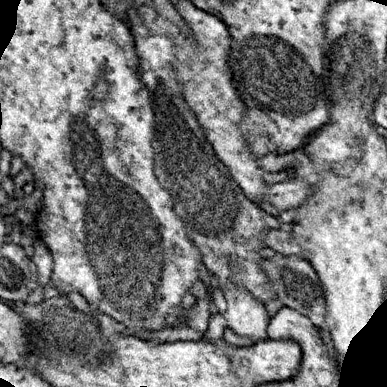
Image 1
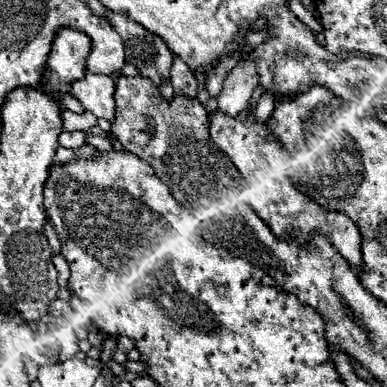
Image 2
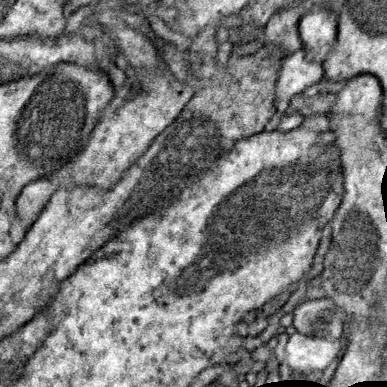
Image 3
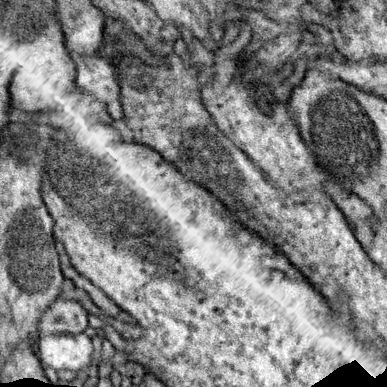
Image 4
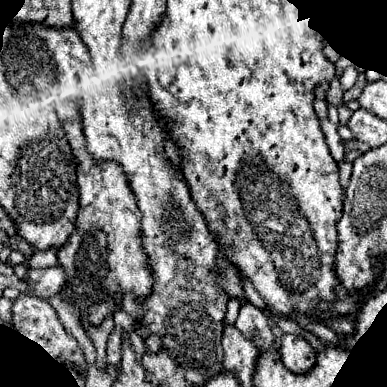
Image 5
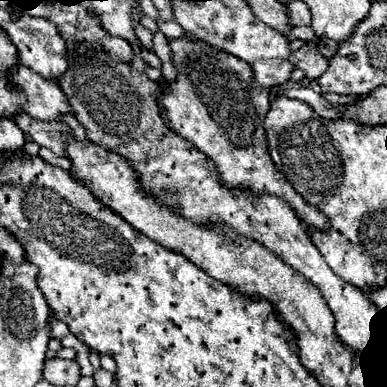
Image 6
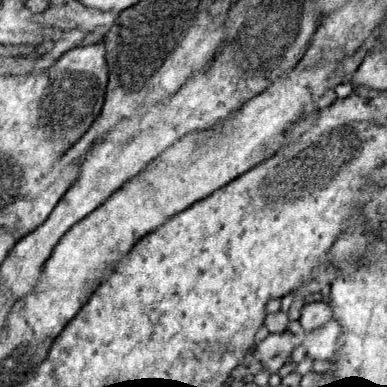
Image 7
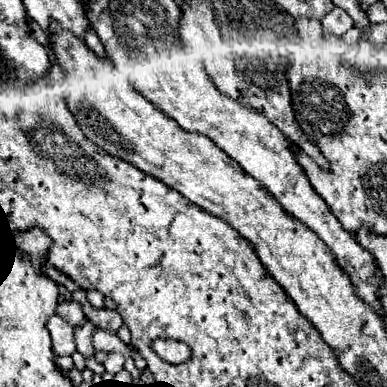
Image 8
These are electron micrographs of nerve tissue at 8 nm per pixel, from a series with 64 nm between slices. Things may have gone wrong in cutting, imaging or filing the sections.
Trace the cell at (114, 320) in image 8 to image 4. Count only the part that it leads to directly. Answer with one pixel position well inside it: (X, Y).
(114, 337)

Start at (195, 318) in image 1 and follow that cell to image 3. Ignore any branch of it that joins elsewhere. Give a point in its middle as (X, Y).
(320, 124)

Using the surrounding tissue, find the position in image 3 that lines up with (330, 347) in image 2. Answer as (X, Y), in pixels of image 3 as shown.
(42, 317)

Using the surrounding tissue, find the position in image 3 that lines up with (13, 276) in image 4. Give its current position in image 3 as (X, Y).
(368, 279)

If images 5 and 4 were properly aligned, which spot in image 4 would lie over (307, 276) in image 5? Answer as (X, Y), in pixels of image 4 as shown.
(53, 159)

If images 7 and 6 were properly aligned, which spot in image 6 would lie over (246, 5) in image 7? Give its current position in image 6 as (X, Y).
(126, 60)

